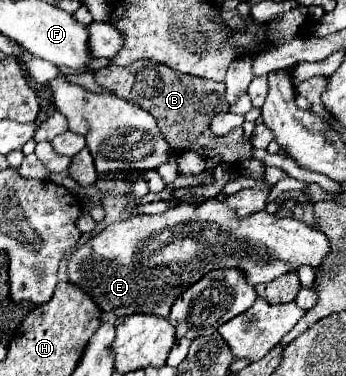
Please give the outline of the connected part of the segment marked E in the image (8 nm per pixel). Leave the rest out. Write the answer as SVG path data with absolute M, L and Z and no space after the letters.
M209 198L201 204L179 202L159 216L131 216L107 226L73 252L67 276L93 296L103 312L115 312L121 318L131 314L167 316L185 288L211 270L237 268L251 286L257 286L303 264L321 268L329 250L329 238L297 218L279 218L265 210L239 218L233 208Z

